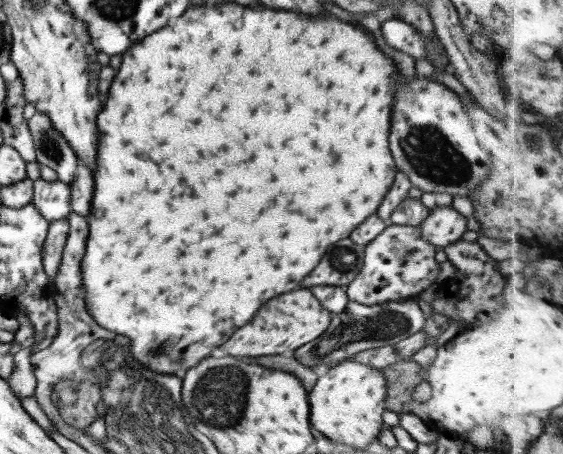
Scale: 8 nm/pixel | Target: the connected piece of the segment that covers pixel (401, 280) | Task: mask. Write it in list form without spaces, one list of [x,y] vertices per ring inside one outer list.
[[[389,225],[367,243],[360,270],[344,289],[350,301],[371,306],[400,299],[414,299],[426,293],[435,283],[439,263],[435,261],[435,245],[421,238],[418,226]]]

